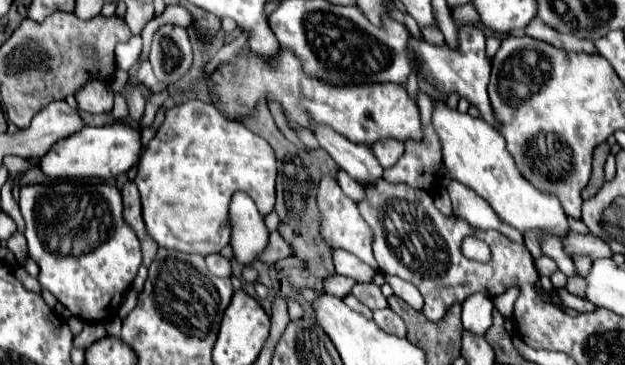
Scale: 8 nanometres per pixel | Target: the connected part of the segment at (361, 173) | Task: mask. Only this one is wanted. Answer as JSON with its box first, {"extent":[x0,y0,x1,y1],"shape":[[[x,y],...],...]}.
{"extent":[314,127,382,185],"shape":[[[316,127],[314,135],[322,149],[360,185],[372,185],[382,177],[382,167],[368,145],[354,145],[330,127]]]}

